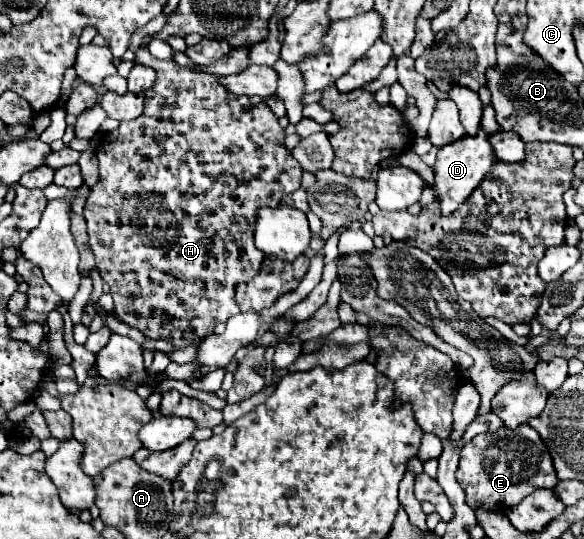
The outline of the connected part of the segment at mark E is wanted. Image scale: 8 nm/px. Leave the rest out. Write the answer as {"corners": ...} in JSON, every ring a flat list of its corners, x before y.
{"corners":[[529,424,519,426,519,430,503,426,497,432,477,434,463,446,461,462,455,476,459,486,467,494,465,502,473,510,483,508,491,512,507,510,519,504,535,488,553,488,557,484,549,450,543,444,541,436]]}

